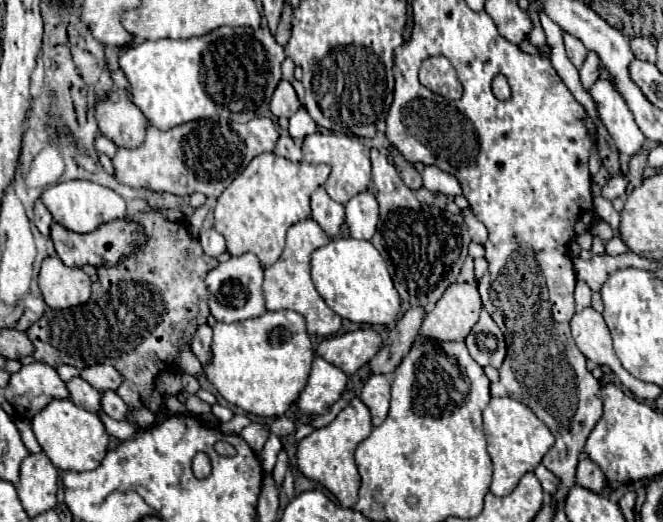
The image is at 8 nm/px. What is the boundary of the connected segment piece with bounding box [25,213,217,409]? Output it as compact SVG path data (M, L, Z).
M133 213L131 217L125 217L127 221L135 221L143 227L147 239L141 247L137 247L131 255L127 255L123 261L119 261L113 267L99 267L99 279L93 285L93 293L89 303L55 311L47 309L39 321L35 321L25 333L29 341L35 345L33 359L39 363L47 363L51 367L59 365L73 365L79 371L85 367L91 367L95 363L109 363L123 375L123 385L117 389L117 395L129 405L129 407L141 407L141 397L147 397L151 389L155 387L157 373L165 371L165 359L167 369L175 369L173 355L179 347L179 343L189 343L193 331L197 325L205 323L209 317L207 307L207 287L205 287L205 275L217 265L213 257L207 257L199 245L199 241L191 239L187 233L185 223L171 223L163 219L159 213Z

